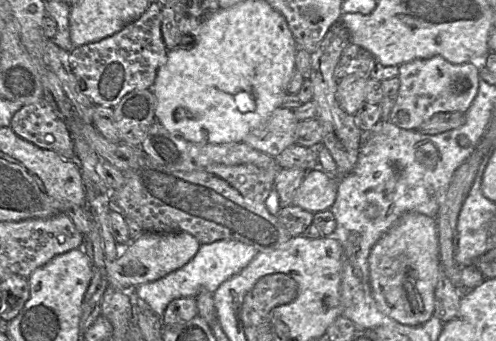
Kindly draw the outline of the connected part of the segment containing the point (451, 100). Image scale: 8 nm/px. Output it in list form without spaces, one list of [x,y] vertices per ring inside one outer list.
[[[442,56],[415,59],[399,66],[400,86],[389,120],[399,128],[417,130],[435,114],[442,112],[465,113],[479,89],[479,63],[454,64]]]

